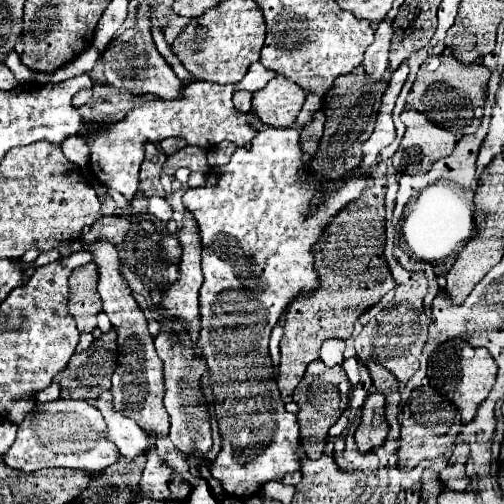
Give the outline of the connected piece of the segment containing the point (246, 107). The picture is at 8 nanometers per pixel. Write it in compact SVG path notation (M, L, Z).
M236 91L234 93L234 107L240 111L250 111L252 107L252 93L250 91Z

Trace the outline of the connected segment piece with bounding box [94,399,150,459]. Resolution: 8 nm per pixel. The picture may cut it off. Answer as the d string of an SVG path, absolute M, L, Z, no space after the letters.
M96 399L94 405L106 421L106 437L116 443L120 455L124 455L126 459L134 459L140 453L146 453L150 445L148 435L140 431L140 427L132 419L122 417L120 411L112 409L112 401Z

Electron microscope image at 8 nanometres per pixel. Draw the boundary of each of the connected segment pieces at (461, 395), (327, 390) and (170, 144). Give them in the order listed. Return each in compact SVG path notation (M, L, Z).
M450 339L438 345L428 359L428 373L436 373L434 383L430 381L430 385L434 385L434 389L448 401L456 403L464 425L472 421L478 405L488 397L496 379L496 369L498 367L486 349L474 349L466 345L464 339Z
M316 359L308 365L300 385L294 389L294 401L300 405L300 415L296 415L296 417L298 417L298 423L300 423L300 437L302 437L302 443L306 447L308 459L316 459L316 457L322 455L328 429L346 411L350 391L352 391L352 385L350 385L350 381L348 381L348 377L346 377L346 373L340 365L326 367L320 359Z
M167 138L160 142L160 145L168 156L172 155L177 150L184 148L187 143L180 138Z

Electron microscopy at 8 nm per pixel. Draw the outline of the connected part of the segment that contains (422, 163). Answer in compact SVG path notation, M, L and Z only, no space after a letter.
M404 109L400 119L406 125L406 133L398 151L392 157L394 169L402 175L426 173L434 161L448 157L454 151L456 135L436 127L422 113Z

